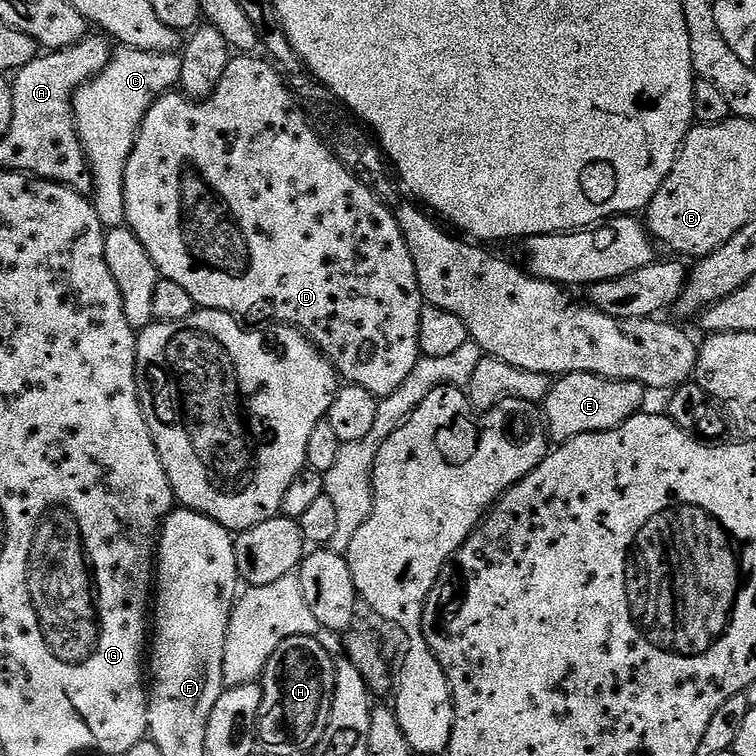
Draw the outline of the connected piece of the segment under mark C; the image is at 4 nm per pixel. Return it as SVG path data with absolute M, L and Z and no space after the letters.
M120 46L113 51L112 58L106 67L93 80L86 81L72 100L72 109L76 115L76 129L92 171L96 213L104 223L105 229L125 227L126 166L130 162L130 154L134 150L136 136L140 133L140 123L146 118L150 106L154 106L154 102L160 96L179 85L181 74L182 62L176 52L147 52L146 50L134 50Z

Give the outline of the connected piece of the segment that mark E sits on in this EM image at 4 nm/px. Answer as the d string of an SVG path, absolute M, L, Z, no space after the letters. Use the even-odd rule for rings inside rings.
M570 372L567 376L561 376L551 381L548 394L542 401L542 415L547 435L553 441L563 442L578 434L614 430L645 407L644 396L646 396L646 390L638 382L607 380L604 376L595 376L589 372Z

